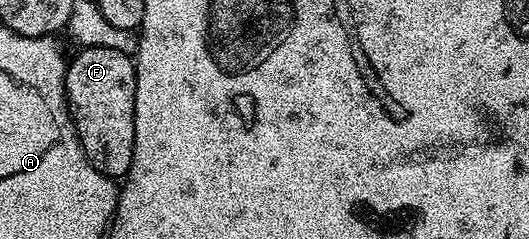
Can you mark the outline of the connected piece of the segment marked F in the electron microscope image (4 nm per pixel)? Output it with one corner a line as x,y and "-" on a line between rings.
80,47
75,57
67,64
67,77
63,85
67,91
67,111
75,124
75,133
81,146
98,172
112,178
126,177
133,162
135,141
135,62
130,55
119,50

